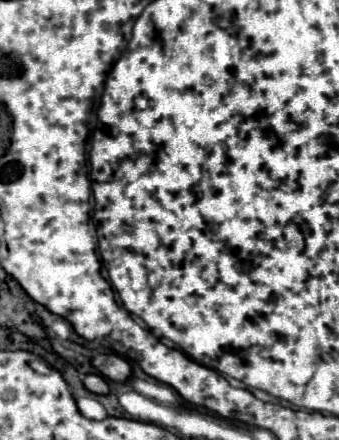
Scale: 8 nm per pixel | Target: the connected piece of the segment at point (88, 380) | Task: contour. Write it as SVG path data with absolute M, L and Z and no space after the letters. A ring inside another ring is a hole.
M87 374L83 378L83 386L93 394L109 394L109 386L107 386L105 378L99 374Z

